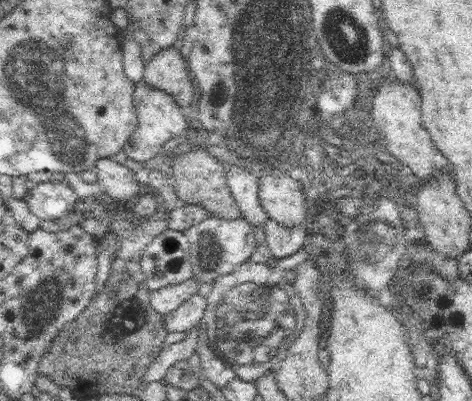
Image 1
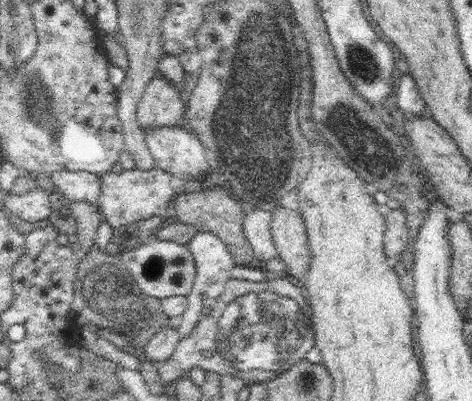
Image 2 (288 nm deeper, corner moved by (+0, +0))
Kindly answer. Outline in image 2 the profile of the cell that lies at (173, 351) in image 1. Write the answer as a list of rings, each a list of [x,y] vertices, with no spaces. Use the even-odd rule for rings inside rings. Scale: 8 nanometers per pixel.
[[[195,232],[191,242],[187,244],[187,248],[189,248],[193,262],[195,262],[195,282],[193,282],[191,292],[187,294],[187,308],[175,320],[179,340],[189,336],[189,332],[201,320],[201,308],[205,304],[211,304],[211,300],[215,300],[217,296],[221,296],[225,292],[225,284],[231,280],[231,270],[237,266],[235,258],[231,258],[231,254],[229,254],[229,248],[213,232]]]

